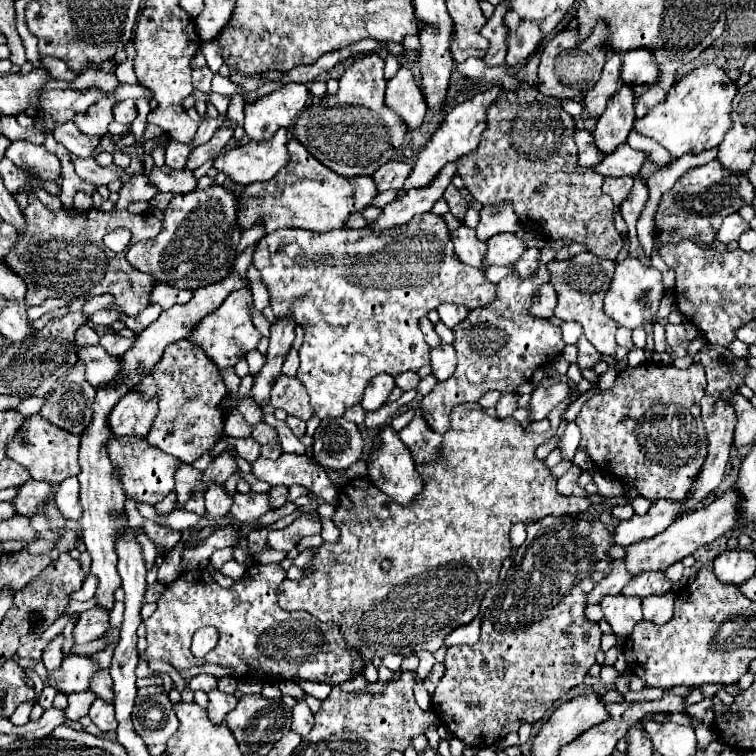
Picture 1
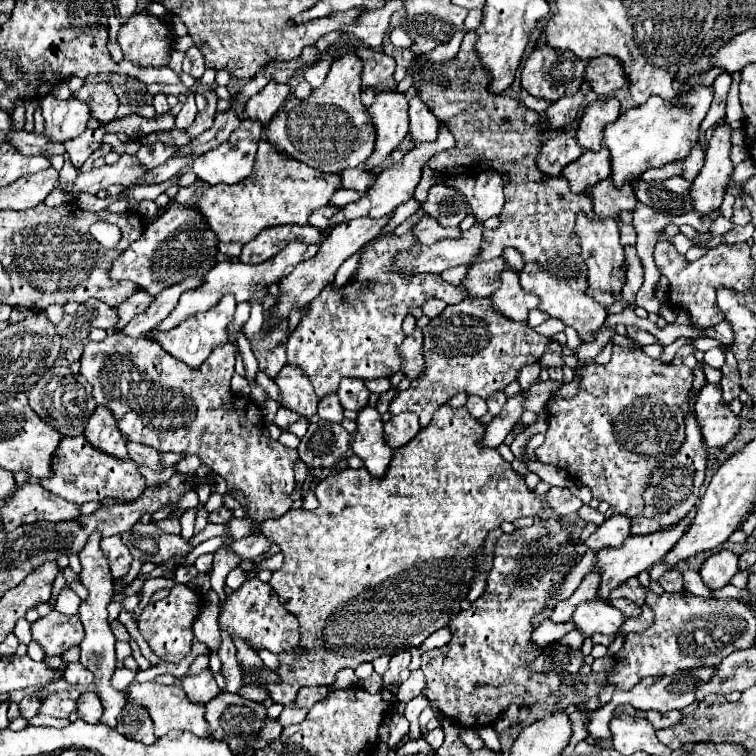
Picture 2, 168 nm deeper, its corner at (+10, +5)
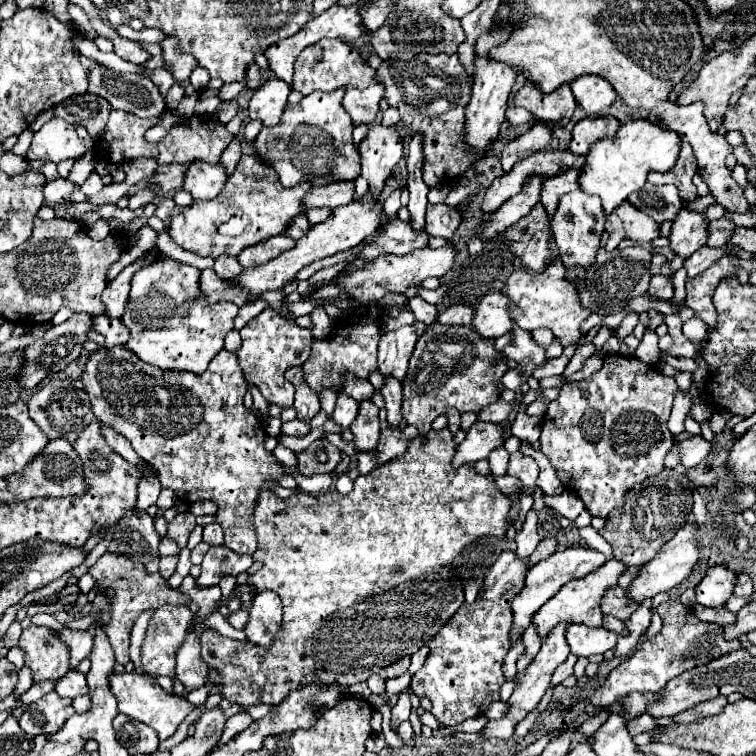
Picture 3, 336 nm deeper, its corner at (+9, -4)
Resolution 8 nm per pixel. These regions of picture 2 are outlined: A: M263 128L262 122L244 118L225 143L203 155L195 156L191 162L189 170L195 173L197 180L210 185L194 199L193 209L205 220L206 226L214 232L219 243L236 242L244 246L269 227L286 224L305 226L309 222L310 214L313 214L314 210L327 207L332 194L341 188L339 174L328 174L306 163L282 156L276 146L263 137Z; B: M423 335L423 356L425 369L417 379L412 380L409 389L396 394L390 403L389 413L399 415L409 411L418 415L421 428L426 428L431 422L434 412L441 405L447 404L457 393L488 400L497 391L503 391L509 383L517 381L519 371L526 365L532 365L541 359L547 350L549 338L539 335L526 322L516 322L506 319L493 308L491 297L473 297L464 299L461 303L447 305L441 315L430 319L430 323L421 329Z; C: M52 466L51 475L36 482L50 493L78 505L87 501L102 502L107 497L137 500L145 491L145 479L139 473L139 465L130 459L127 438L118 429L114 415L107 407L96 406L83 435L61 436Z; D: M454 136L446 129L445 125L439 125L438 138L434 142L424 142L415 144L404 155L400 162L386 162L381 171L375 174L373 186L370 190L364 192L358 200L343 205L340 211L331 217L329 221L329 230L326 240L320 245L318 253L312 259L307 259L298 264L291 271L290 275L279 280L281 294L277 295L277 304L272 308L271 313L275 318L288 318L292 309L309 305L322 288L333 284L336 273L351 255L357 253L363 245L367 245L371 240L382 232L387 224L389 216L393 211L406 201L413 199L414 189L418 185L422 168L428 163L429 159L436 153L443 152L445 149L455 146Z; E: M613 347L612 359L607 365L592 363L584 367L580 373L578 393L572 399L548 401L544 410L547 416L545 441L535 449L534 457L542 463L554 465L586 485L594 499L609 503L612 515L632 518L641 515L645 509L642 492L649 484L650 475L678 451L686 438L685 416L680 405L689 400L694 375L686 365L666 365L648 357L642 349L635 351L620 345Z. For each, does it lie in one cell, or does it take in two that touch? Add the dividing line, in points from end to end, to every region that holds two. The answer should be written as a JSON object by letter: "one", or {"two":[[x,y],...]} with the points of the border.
{"A":{"two":[[262,136],[257,145],[252,170],[246,178],[232,184],[219,183],[210,186]]},"B":"one","C":{"two":[[82,436],[95,448],[106,454],[120,459],[129,459]]},"D":{"two":[[388,216],[379,216],[377,218],[359,216],[338,223],[330,229]]},"E":"one"}

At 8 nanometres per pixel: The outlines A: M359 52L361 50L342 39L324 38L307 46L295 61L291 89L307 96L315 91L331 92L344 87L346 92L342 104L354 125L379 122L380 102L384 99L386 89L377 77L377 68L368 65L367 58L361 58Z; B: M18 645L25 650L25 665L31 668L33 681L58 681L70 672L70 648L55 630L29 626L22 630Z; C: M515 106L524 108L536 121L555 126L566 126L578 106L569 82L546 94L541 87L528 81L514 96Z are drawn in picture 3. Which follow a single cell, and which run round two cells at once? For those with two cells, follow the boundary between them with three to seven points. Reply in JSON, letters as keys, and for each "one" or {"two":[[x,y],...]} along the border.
{"A":"one","B":"one","C":"one"}

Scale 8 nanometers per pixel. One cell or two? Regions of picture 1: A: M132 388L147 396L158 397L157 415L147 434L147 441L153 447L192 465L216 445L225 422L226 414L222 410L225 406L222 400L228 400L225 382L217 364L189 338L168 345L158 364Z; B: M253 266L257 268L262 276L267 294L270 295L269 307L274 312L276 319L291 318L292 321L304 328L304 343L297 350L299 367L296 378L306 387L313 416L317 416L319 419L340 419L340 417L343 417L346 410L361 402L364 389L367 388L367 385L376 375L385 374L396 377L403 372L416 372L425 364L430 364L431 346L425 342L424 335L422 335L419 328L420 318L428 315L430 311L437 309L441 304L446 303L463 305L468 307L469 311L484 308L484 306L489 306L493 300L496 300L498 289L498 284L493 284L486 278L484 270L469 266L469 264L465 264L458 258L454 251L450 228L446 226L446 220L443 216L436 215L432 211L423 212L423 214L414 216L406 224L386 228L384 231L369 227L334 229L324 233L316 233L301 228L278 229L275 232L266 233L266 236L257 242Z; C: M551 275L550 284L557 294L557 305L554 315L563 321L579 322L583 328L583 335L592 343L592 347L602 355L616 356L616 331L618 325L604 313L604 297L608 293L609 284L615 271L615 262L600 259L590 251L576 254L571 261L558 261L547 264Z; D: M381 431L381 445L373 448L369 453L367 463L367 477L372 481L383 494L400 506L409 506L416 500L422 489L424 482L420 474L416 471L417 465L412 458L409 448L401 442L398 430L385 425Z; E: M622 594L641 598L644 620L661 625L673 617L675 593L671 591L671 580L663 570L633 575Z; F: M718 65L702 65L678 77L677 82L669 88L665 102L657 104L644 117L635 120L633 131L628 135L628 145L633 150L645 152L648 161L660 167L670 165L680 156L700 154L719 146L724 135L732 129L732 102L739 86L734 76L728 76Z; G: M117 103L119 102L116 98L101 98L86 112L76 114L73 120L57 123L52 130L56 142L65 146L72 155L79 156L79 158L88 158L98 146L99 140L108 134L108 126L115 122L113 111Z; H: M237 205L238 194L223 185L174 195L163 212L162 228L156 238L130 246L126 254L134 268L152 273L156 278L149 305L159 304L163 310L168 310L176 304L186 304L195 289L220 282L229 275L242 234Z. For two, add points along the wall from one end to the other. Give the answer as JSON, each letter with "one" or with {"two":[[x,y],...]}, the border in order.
{"A":"one","B":"one","C":"one","D":"one","E":{"two":[[671,591],[645,595],[641,598]]},"F":{"two":[[633,131],[653,138],[674,158]]},"G":{"two":[[73,120],[75,125],[85,134],[96,136],[99,139]]},"H":{"two":[[156,283],[166,282],[172,283],[177,287],[189,286],[194,289]]}}

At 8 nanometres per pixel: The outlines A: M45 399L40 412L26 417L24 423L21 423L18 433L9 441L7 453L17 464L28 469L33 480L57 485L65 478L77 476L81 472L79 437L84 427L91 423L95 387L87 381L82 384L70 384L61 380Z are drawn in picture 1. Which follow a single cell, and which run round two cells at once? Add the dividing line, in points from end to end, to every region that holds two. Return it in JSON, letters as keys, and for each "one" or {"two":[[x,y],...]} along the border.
{"A":{"two":[[36,414],[57,426],[78,437]]}}

